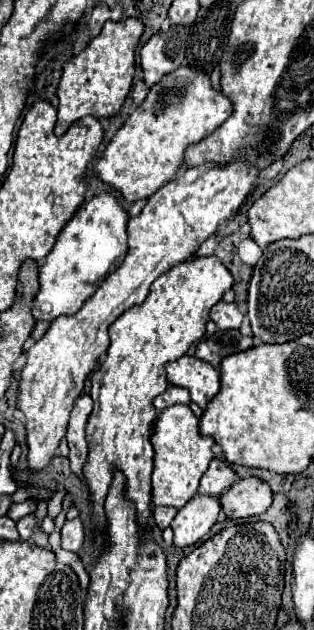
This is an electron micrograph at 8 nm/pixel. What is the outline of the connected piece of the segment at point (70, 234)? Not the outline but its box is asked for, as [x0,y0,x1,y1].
[32,193,128,321]

